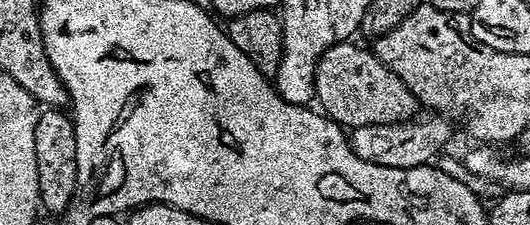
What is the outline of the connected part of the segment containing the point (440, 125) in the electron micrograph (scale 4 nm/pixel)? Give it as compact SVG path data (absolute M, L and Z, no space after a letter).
M427 112L424 115L424 118L416 116L410 122L354 127L349 134L353 152L361 156L361 160L381 164L385 168L417 168L434 163L434 158L451 138L452 123L439 112Z

